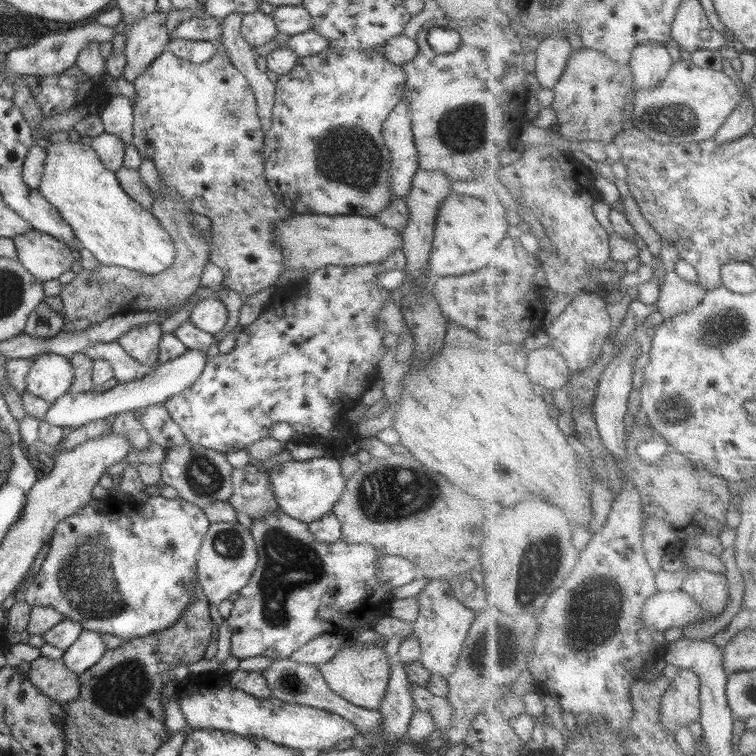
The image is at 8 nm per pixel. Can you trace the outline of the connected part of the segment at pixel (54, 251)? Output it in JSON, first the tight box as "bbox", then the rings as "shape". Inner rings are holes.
{"bbox":[13,229,74,281],"shape":[[[32,229],[24,234],[19,234],[13,238],[15,242],[17,259],[26,267],[28,272],[41,281],[58,279],[60,274],[71,270],[74,252],[64,242],[56,240],[50,234],[44,234],[39,230]]]}

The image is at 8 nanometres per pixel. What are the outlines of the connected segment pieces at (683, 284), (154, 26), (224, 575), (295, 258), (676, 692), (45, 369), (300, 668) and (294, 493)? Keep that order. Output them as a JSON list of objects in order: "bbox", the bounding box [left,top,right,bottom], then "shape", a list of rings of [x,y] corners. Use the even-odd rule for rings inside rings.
[{"bbox":[660,237,708,320],"shape":[[[662,237],[663,249],[661,258],[668,263],[666,267],[666,281],[660,292],[661,312],[665,319],[670,320],[678,314],[690,312],[693,308],[698,308],[708,290],[705,289],[699,282],[690,282],[678,274],[676,271],[676,258],[680,250],[678,245],[674,245],[674,241]]]},{"bbox":[122,12,170,83],"shape":[[[154,12],[134,23],[125,35],[126,64],[122,70],[122,76],[131,83],[166,51],[170,42],[164,14]]]},{"bbox":[197,521,258,604],"shape":[[[238,521],[216,522],[209,527],[199,548],[197,558],[198,584],[209,603],[220,604],[230,595],[248,585],[258,564],[258,551],[254,537]]]},{"bbox":[274,214,402,287],"shape":[[[300,214],[274,224],[276,243],[282,245],[286,270],[278,276],[276,287],[284,286],[294,275],[308,276],[325,266],[364,266],[386,261],[391,254],[402,248],[401,230],[386,227],[378,219],[369,216],[328,216],[324,214]]]},{"bbox":[662,669,704,732],"shape":[[[682,669],[680,676],[678,676],[676,680],[673,680],[672,687],[668,690],[666,696],[664,696],[662,706],[662,723],[664,723],[664,727],[666,727],[669,732],[677,731],[678,726],[682,725],[690,728],[692,721],[702,720],[702,709],[704,709],[702,687],[702,678],[692,669]]]},{"bbox":[26,354,74,402],"shape":[[[41,354],[26,375],[26,390],[48,402],[56,402],[69,392],[74,380],[72,363],[59,354]]]},{"bbox":[261,658,382,740],"shape":[[[277,658],[270,663],[270,666],[262,669],[261,673],[266,678],[268,686],[272,689],[274,697],[288,702],[288,704],[311,706],[320,710],[332,711],[332,713],[348,719],[350,723],[354,723],[359,734],[364,737],[373,736],[373,738],[381,740],[379,731],[382,714],[378,710],[368,710],[354,706],[351,702],[338,696],[333,690],[330,690],[321,672],[314,665],[296,662],[291,658]]]},{"bbox":[262,457,347,523],"shape":[[[335,457],[314,458],[308,461],[294,461],[279,463],[271,470],[262,470],[269,474],[274,497],[279,509],[291,518],[301,522],[312,523],[333,513],[333,507],[345,492],[347,481],[341,474],[341,464]]]}]

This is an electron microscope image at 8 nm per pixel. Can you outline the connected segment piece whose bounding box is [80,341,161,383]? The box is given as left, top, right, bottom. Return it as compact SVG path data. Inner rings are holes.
M117 341L100 342L100 344L94 344L94 346L86 348L86 350L80 350L80 353L84 353L84 355L93 361L96 359L108 361L112 370L116 372L119 383L140 380L161 364L159 360L154 364L140 363L138 359L132 358Z

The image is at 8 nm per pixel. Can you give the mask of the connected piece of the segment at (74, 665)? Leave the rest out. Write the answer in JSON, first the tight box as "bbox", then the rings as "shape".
{"bbox":[61,630,106,674],"shape":[[[83,630],[76,642],[65,650],[61,659],[70,671],[80,674],[94,666],[106,650],[101,632]]]}

